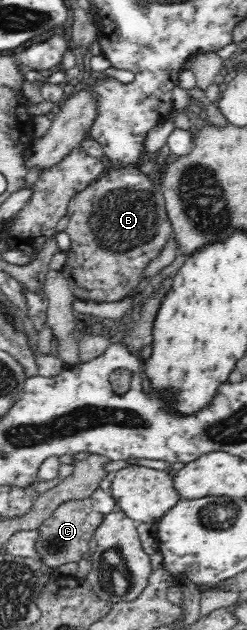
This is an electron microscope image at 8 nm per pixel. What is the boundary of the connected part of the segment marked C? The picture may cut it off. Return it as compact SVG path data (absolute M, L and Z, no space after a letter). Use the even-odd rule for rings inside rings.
M89 498L68 500L59 504L58 508L37 528L39 536L36 540L36 551L40 555L38 562L50 568L51 573L67 562L78 563L82 560L82 555L88 552L90 538L102 521L103 514L92 509Z

